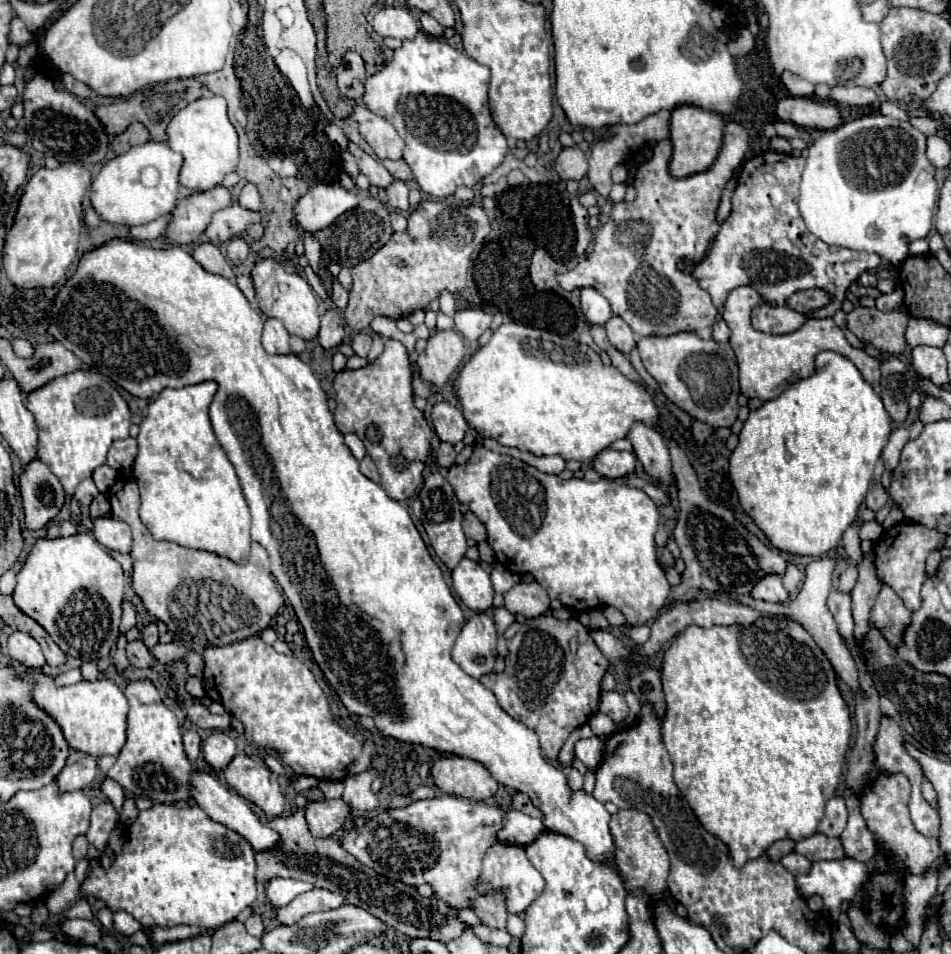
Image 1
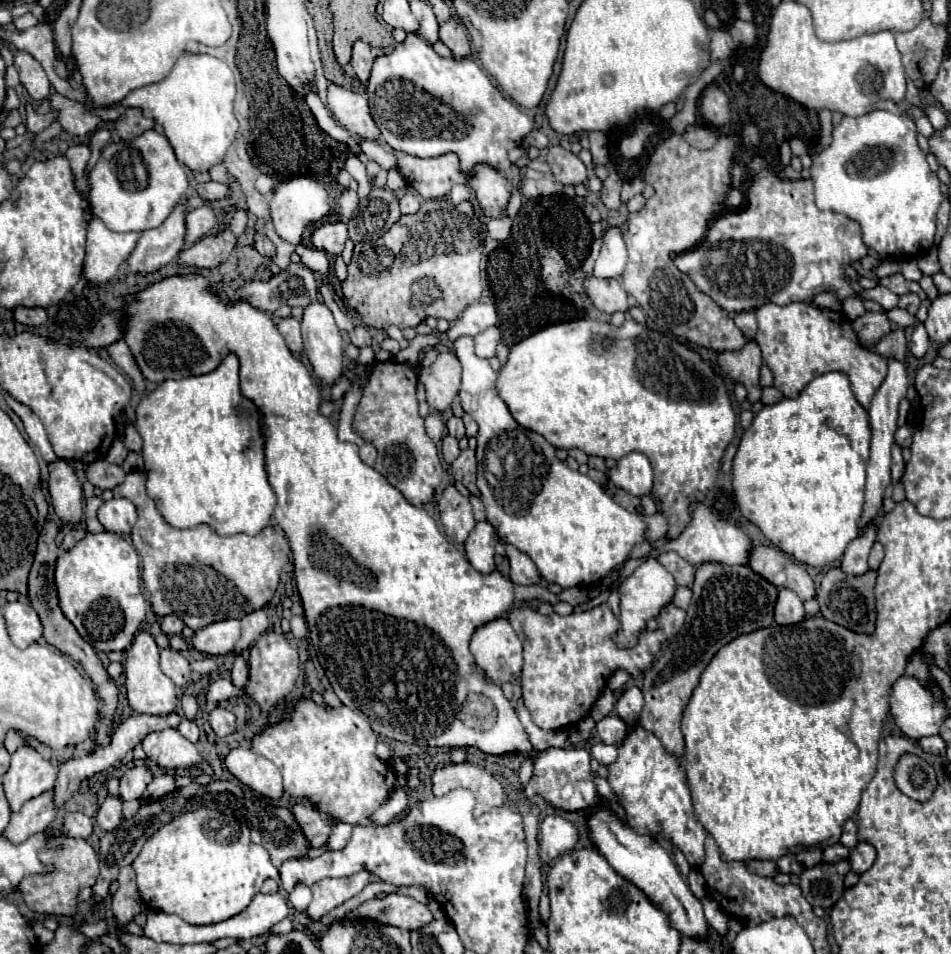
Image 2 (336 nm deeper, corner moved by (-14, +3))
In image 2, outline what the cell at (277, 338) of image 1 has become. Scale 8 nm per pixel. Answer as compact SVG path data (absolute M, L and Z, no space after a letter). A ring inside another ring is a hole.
M284 317L278 321L278 331L286 339L288 349L298 355L302 351L302 337L300 337L300 323L294 317Z

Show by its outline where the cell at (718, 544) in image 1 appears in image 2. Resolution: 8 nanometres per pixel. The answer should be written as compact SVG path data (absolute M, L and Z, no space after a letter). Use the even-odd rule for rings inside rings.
M754 545L748 553L748 567L778 589L786 587L796 591L802 601L814 597L814 581L810 579L806 565L774 545Z

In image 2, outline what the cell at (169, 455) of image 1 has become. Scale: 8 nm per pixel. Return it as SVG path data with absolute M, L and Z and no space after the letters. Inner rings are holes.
M228 355L212 373L164 381L156 391L148 393L136 409L136 431L140 433L146 465L146 489L154 499L156 509L168 525L176 529L192 529L208 523L218 535L258 535L270 525L276 507L276 495L266 479L264 469L264 439L260 433L260 415L252 401L240 395L238 359Z

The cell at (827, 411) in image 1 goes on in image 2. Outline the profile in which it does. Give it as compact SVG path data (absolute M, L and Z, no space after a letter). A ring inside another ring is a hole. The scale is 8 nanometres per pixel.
M824 373L810 381L798 397L766 405L742 435L734 457L732 485L742 515L796 561L812 567L830 565L842 557L846 545L858 535L870 441L868 411L854 397L844 373Z

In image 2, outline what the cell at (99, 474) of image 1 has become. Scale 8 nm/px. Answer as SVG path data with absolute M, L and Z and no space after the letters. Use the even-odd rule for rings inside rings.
M114 439L112 447L110 447L108 455L106 455L106 461L108 461L108 463L116 463L116 465L122 465L122 461L126 459L126 455L128 455L128 449L124 447L122 439Z

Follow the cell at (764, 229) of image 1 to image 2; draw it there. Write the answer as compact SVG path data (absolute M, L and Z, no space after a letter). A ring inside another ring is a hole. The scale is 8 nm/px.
M754 157L748 165L748 171L752 177L748 189L748 207L740 213L726 213L718 217L712 223L706 241L702 241L696 249L686 251L674 259L676 267L682 273L686 273L700 291L710 295L728 313L750 311L770 301L776 305L788 305L796 301L810 303L818 291L832 291L838 297L838 301L852 295L852 287L844 277L844 267L868 255L868 247L862 241L860 227L844 215L824 215L814 205L814 187L810 179L778 179L762 157ZM810 263L818 263L824 281L816 289L802 289L802 281L808 275Z

